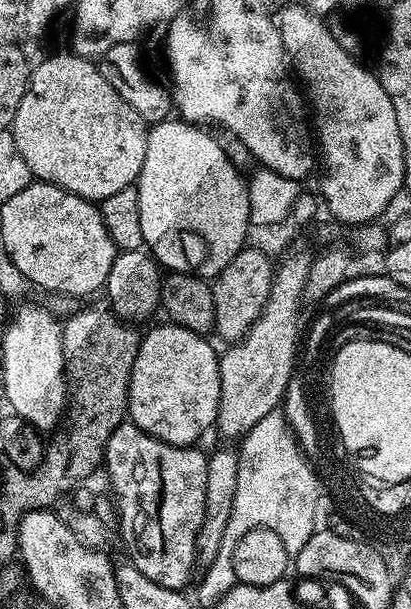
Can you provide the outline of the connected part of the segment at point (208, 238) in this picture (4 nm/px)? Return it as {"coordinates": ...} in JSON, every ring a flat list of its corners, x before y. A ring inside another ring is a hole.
{"coordinates":[[182,119,152,124,147,131,145,163,139,172,137,188,141,199,141,235,151,256,164,270,213,279,248,244,251,212,244,174,217,147,214,136,203,129,206,128]]}

